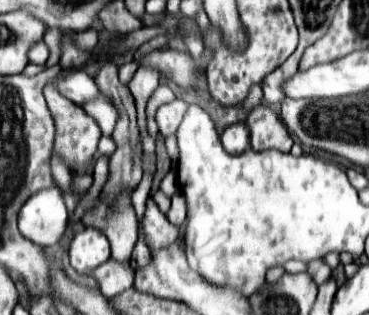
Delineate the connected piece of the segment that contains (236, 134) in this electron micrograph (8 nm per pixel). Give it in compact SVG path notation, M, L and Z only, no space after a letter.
M236 123L236 125L226 127L220 139L222 139L224 149L232 155L238 155L238 153L244 153L246 149L250 149L250 131L244 123Z

